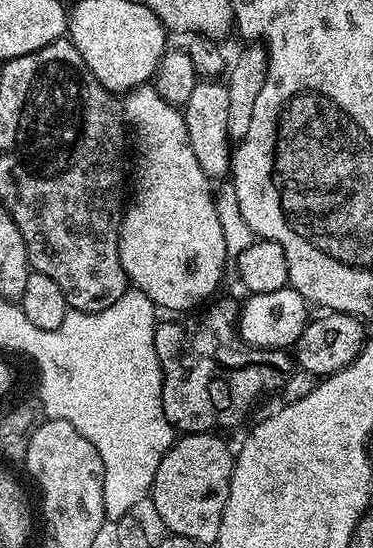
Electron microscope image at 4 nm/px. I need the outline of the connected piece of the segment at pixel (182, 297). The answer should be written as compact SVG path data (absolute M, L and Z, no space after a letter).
M146 84L136 86L135 89L128 91L123 98L123 118L127 123L128 129L137 133L137 179L131 182L131 201L124 207L123 217L121 220L121 231L119 232L119 260L123 264L123 272L126 279L136 289L145 293L153 305L165 310L189 310L192 306L200 304L204 298L212 299L213 293L217 290L217 285L221 282L221 277L225 274L225 261L227 255L225 245L223 244L223 228L219 225L219 212L215 212L215 190L211 185L211 180L199 168L199 160L195 160L195 152L191 152L191 140L187 136L187 124L185 115L178 107L173 106L163 96L159 96L156 85Z

